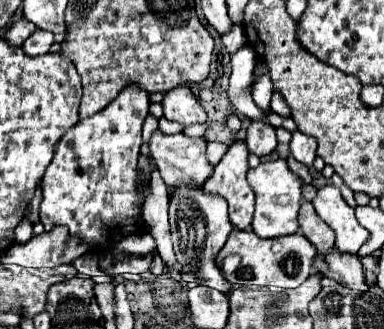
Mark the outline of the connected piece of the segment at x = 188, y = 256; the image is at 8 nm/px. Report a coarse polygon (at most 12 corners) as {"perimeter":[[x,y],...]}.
{"perimeter":[[196,185],[170,193],[184,279],[228,293],[214,253],[232,229],[226,199]]}

